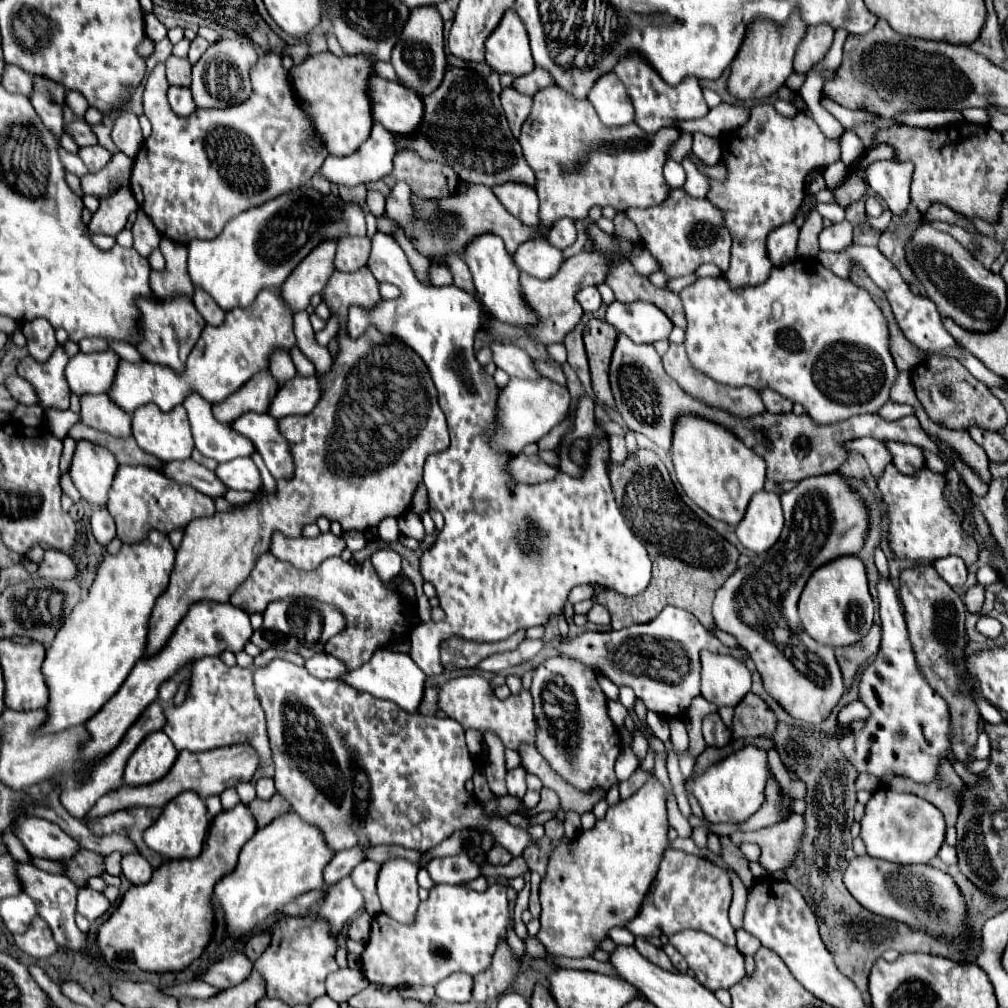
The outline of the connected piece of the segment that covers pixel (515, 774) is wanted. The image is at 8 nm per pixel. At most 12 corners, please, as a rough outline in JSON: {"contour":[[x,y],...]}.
{"contour":[[514,768],[506,774],[510,796],[526,794],[526,772]]}

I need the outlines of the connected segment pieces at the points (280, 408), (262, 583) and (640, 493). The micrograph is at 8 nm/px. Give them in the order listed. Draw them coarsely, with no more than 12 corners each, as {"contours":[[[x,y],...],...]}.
{"contours":[[[296,376],[274,396],[276,420],[308,414],[318,402],[316,376]],[[266,552],[230,596],[248,614],[286,596],[338,606],[326,652],[354,670],[404,638],[402,576],[328,558],[306,572]],[[664,462],[608,464],[616,504],[646,544],[652,580],[598,592],[612,630],[666,606],[714,626],[736,546],[680,500]]]}

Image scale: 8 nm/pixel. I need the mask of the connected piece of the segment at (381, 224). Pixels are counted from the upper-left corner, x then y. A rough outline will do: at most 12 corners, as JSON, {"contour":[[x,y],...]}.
{"contour":[[388,214],[378,216],[378,230],[394,236],[398,228],[402,228]]}

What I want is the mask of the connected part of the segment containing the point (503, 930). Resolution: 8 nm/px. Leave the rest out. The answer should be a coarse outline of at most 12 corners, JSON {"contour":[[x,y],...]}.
{"contour":[[436,884],[414,926],[372,920],[364,976],[436,986],[488,970],[506,888]]}

